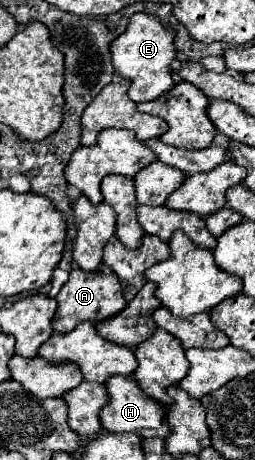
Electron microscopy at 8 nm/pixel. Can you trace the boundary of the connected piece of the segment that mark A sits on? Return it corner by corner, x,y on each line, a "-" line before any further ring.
73,269
69,275
69,281
63,285
61,293
57,295
57,315
53,319
53,329
57,333
69,333
73,331
73,327
77,327
83,321
105,321
111,315
117,315
125,309
127,301
123,299
123,291
121,291
121,283
117,279
117,275
109,269
103,271
95,271
95,273
87,273
83,269

